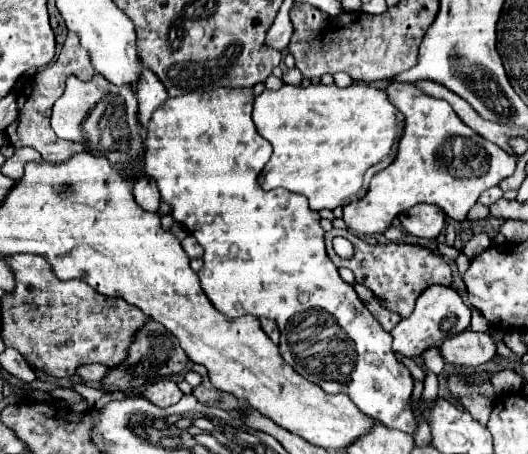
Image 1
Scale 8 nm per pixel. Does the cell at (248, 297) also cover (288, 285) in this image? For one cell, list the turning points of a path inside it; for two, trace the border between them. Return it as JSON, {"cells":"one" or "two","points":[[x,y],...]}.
{"cells":"one","points":[[268,295]]}

